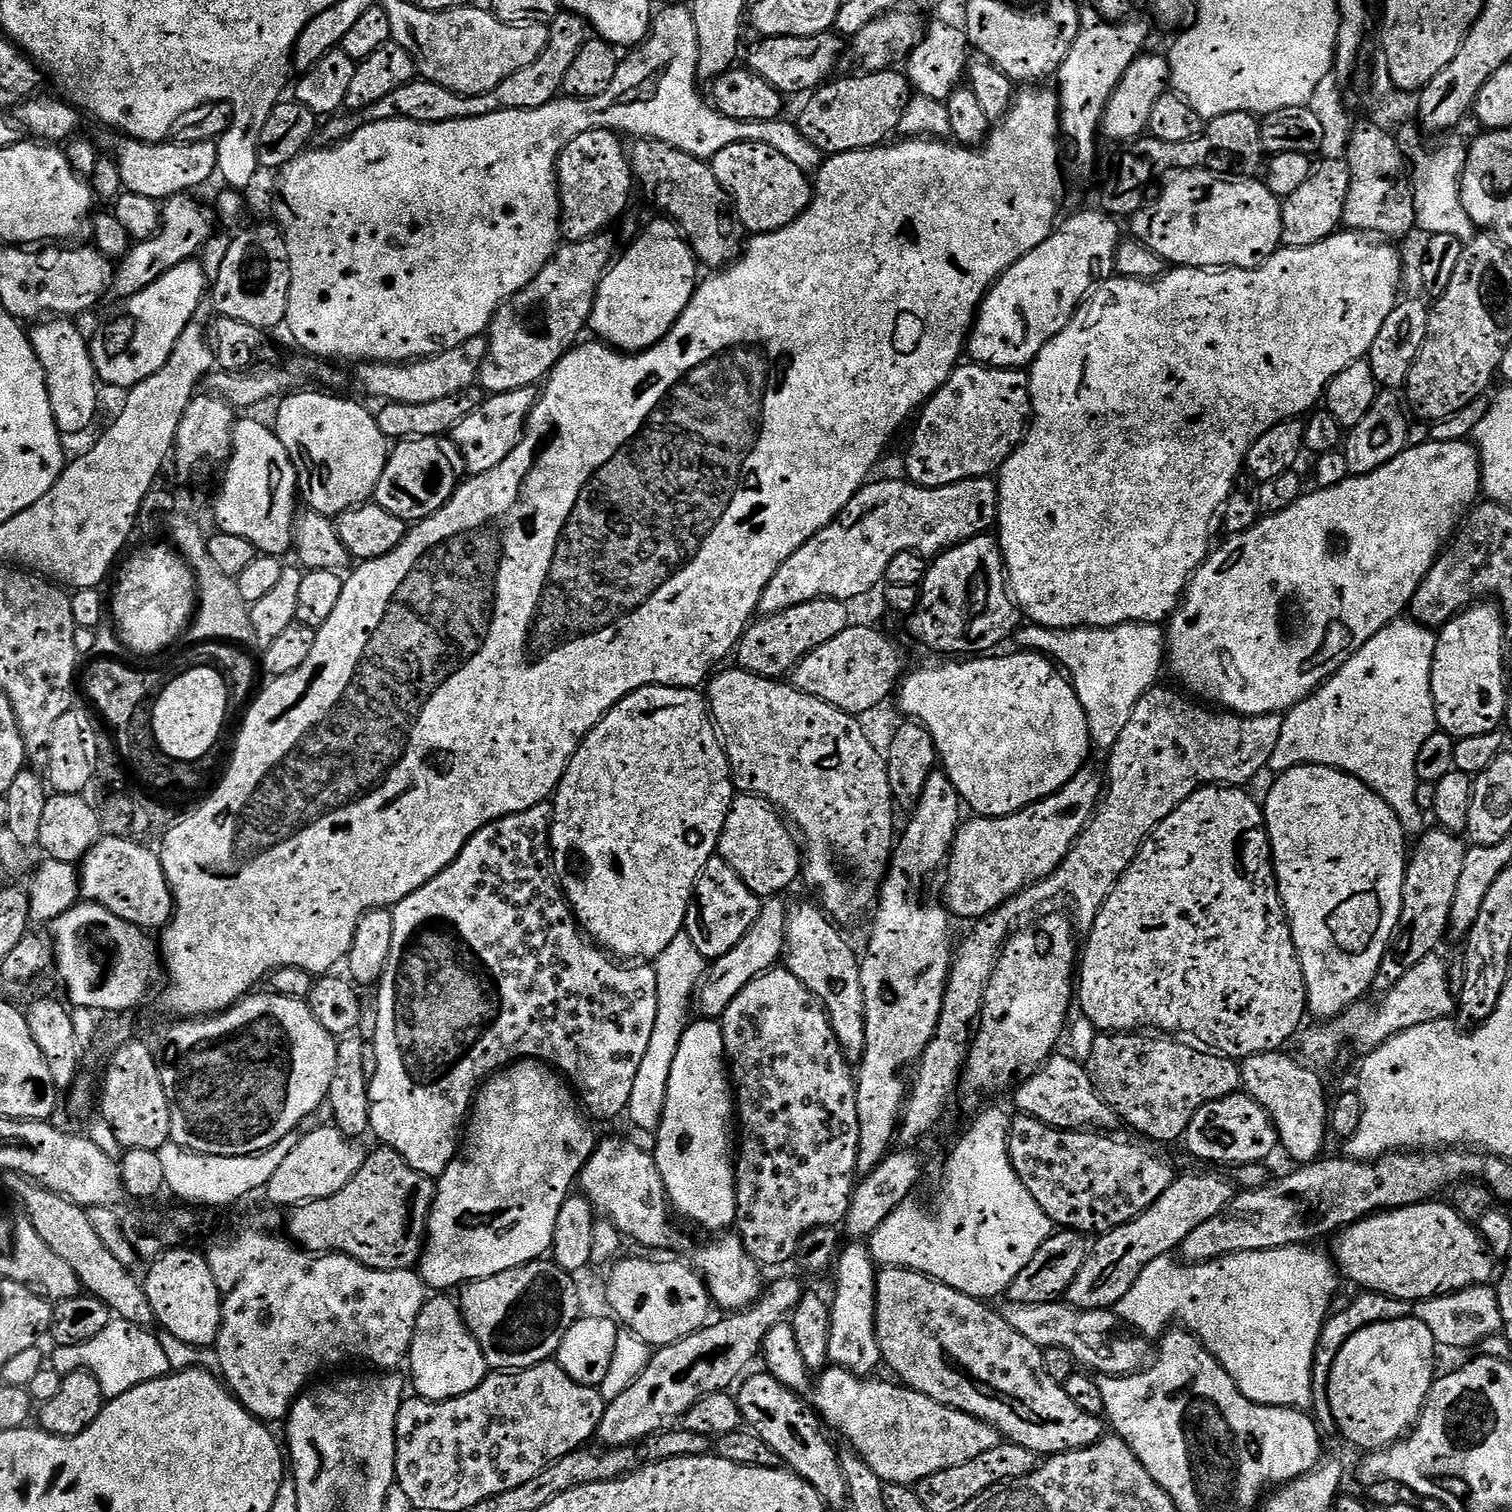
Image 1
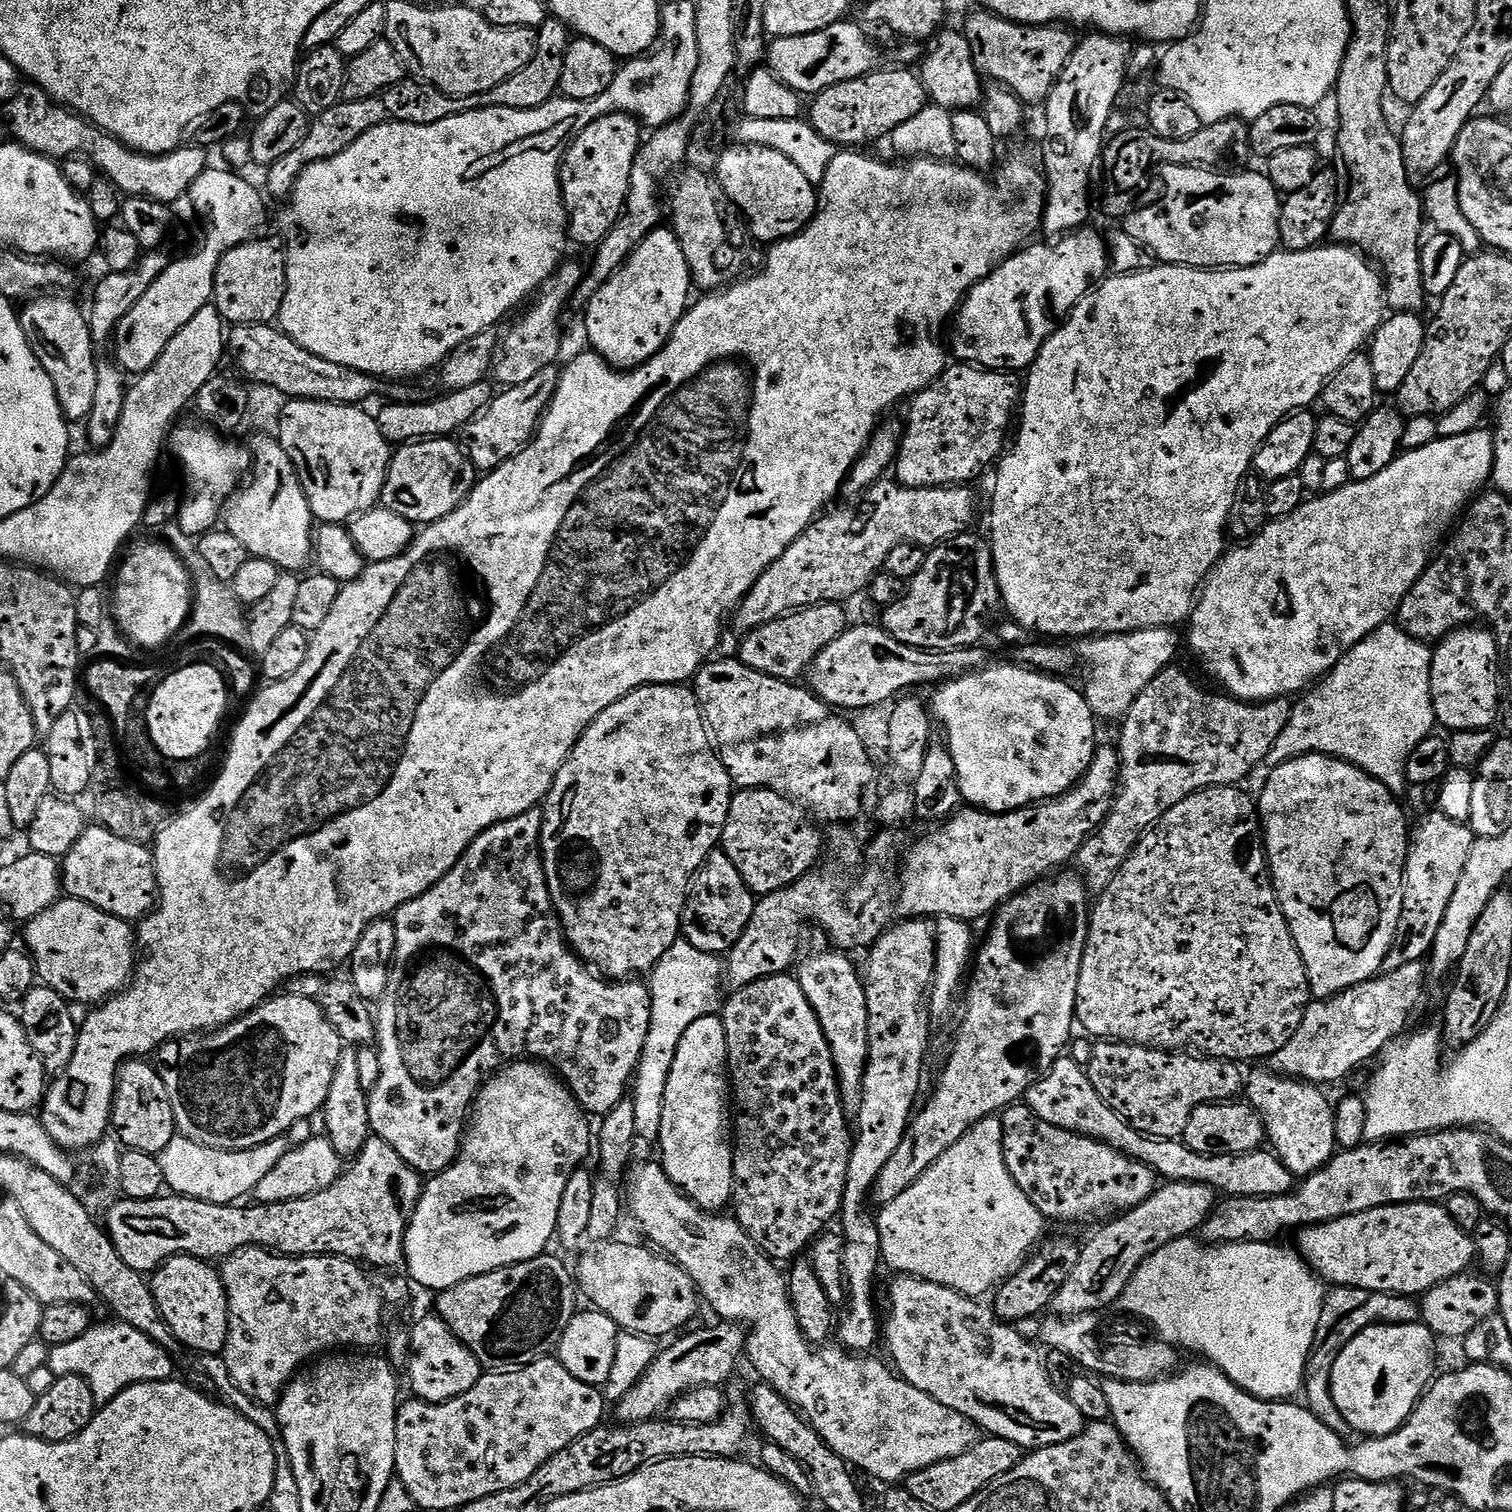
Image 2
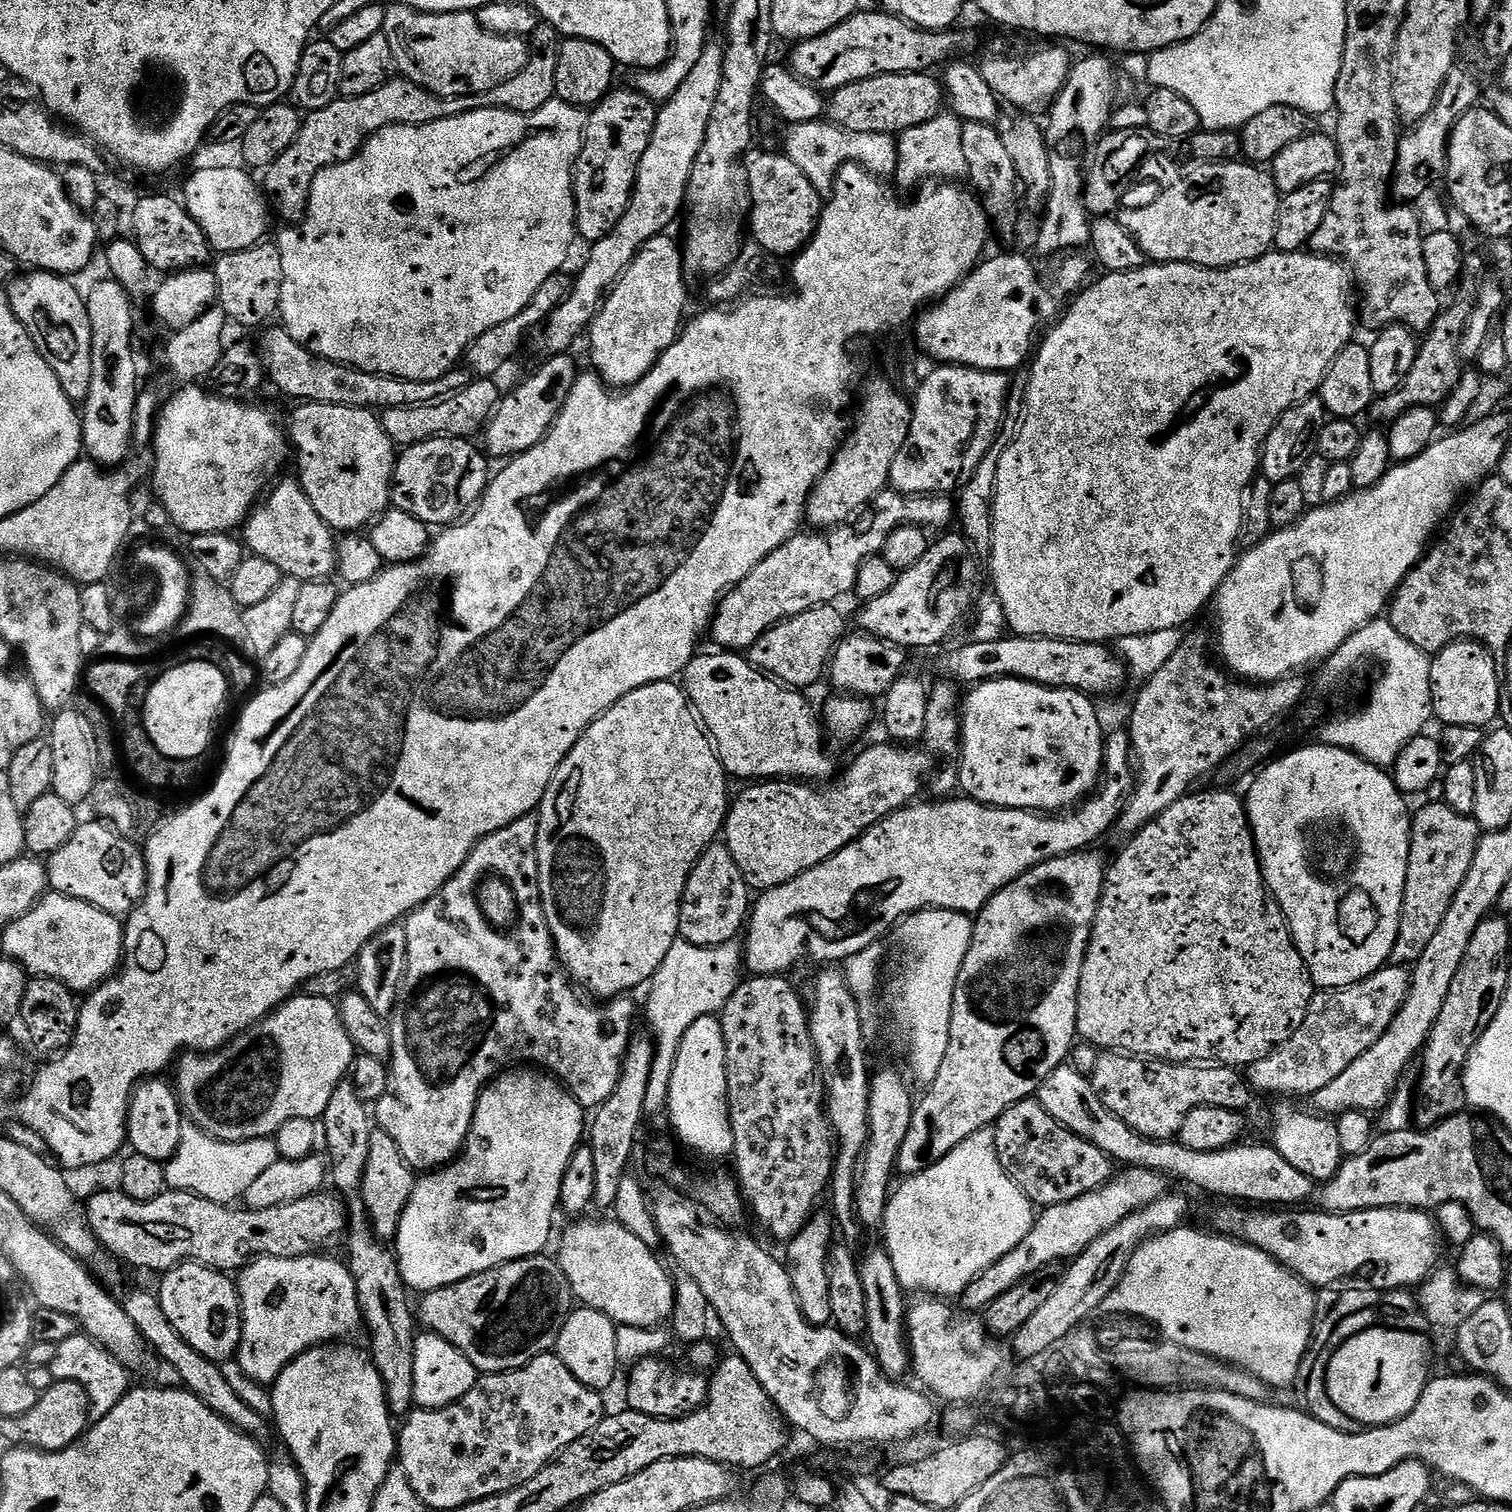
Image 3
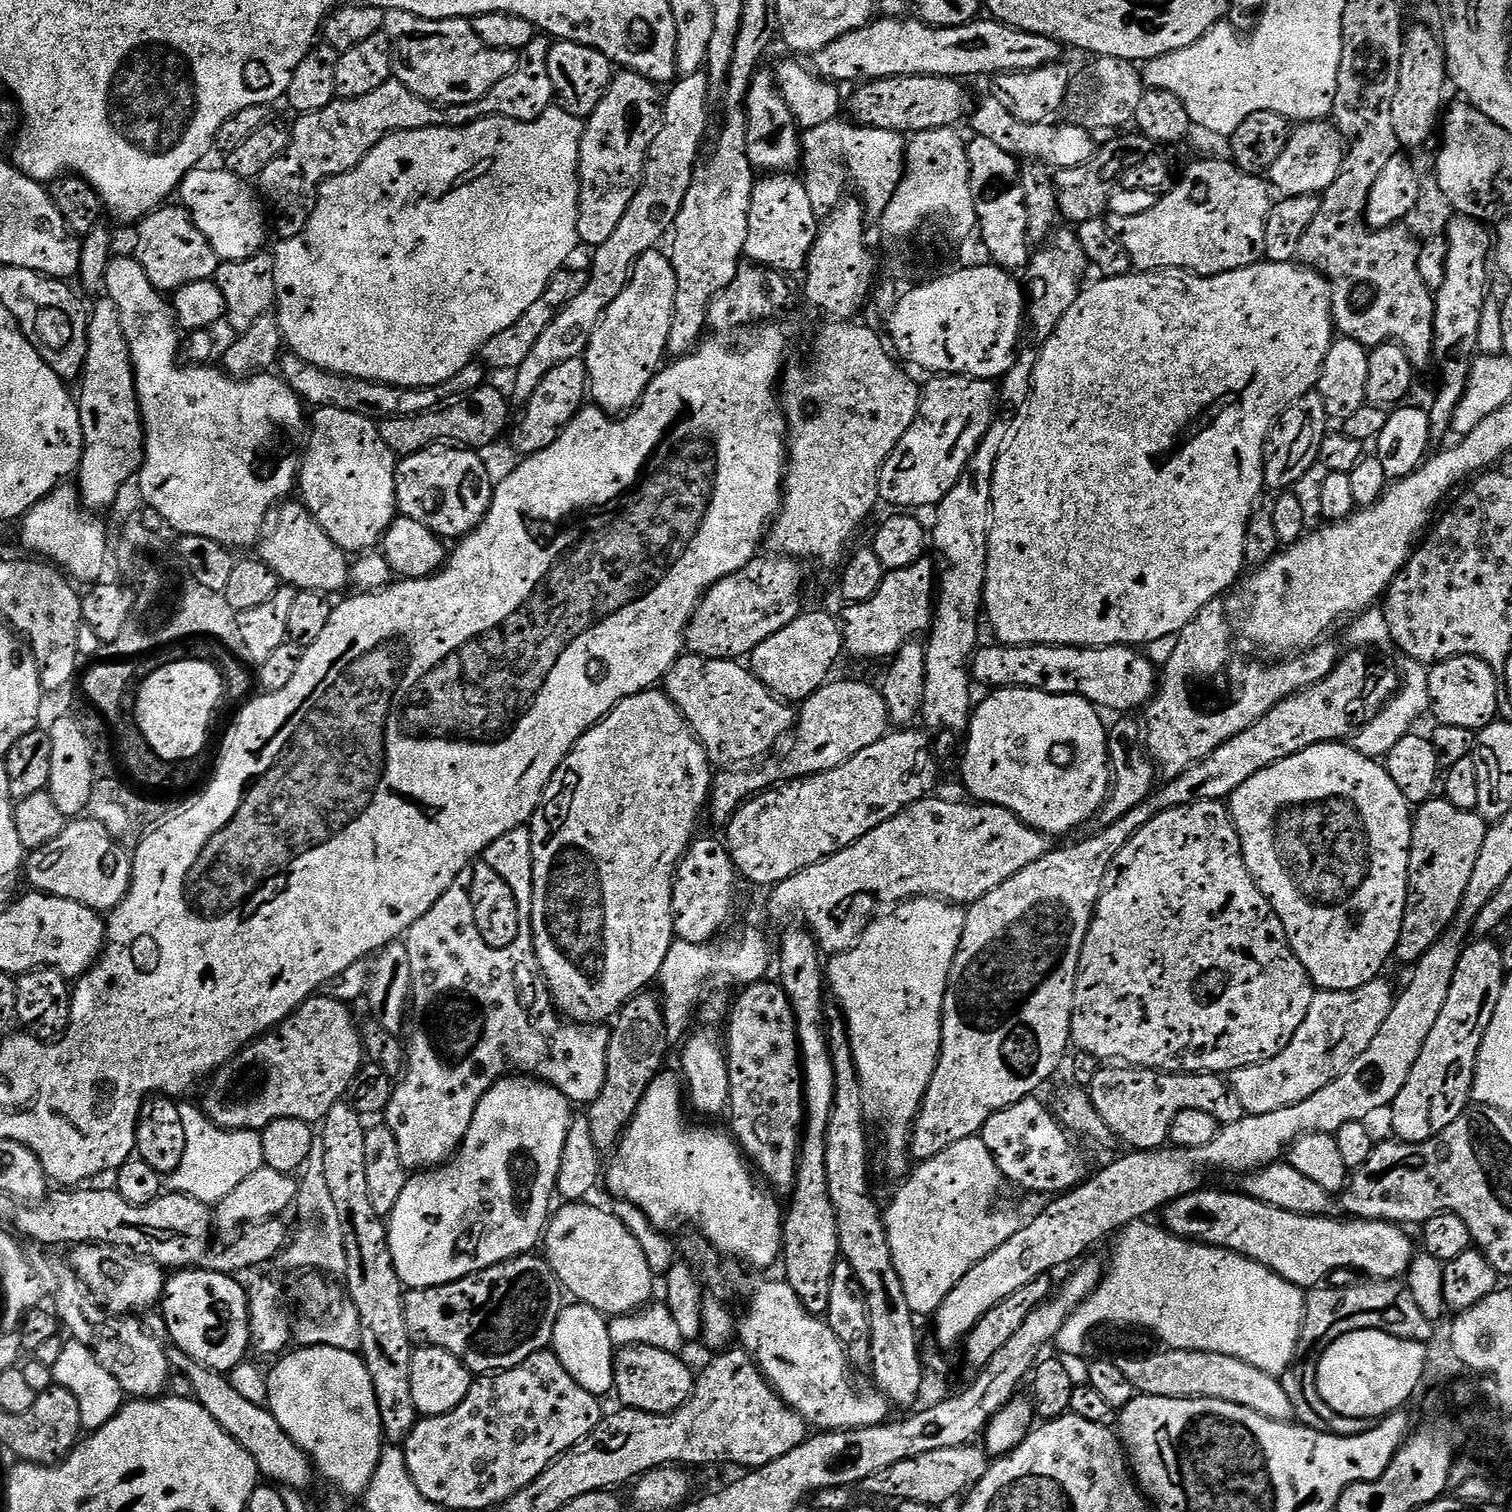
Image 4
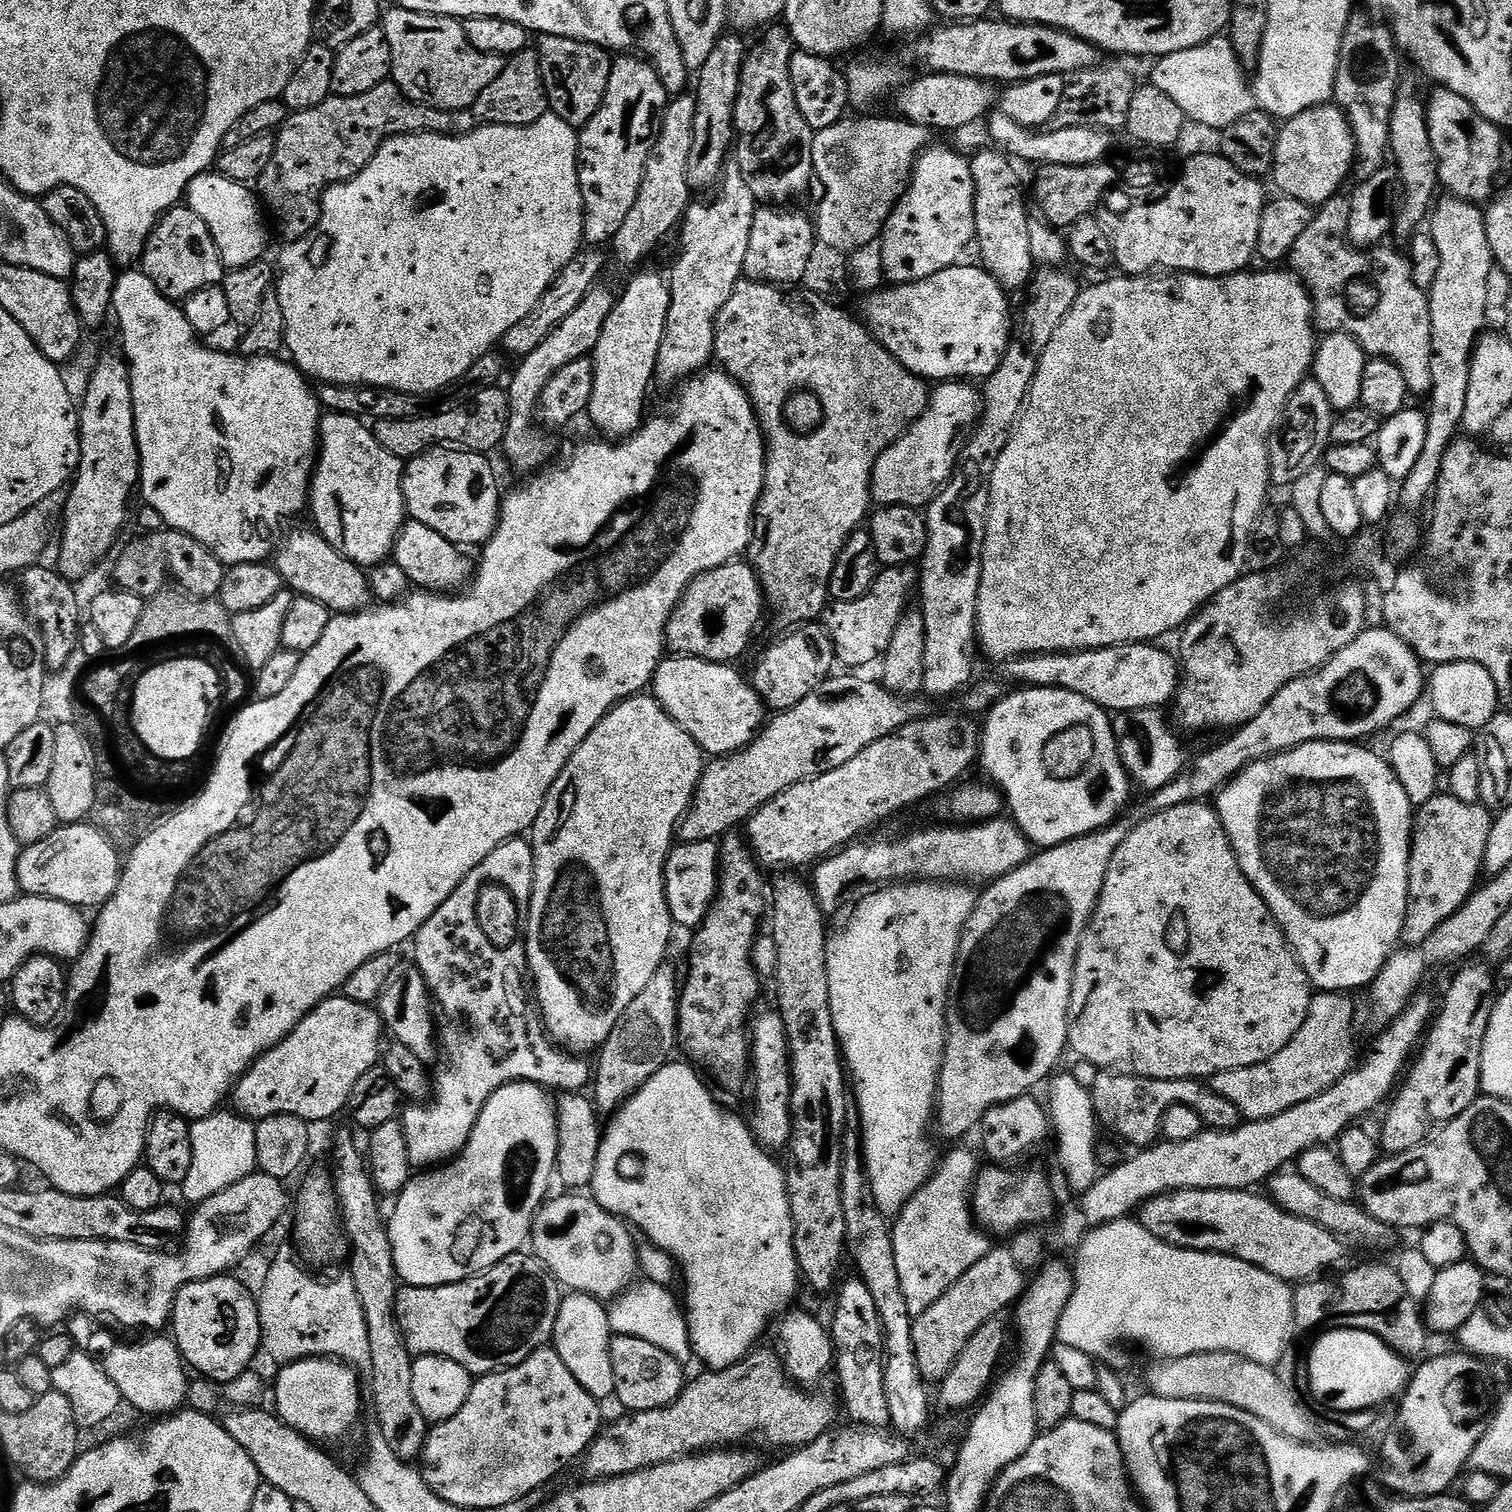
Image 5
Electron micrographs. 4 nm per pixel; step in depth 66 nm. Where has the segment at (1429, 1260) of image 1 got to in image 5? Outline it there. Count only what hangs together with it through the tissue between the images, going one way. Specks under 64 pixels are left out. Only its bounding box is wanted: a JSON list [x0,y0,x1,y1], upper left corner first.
[1140,1190,1345,1282]

